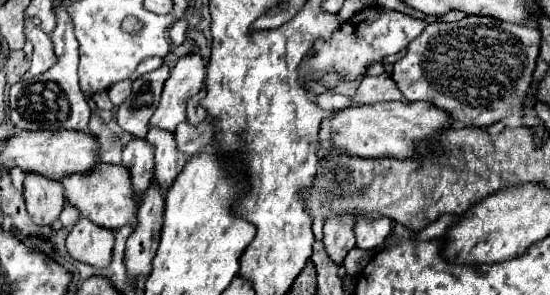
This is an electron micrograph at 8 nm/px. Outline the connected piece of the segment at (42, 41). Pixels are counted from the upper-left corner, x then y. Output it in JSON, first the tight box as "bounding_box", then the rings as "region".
{"bounding_box":[26,19,58,77],"region":[[[32,19],[26,21],[26,37],[34,45],[34,53],[32,53],[32,59],[30,59],[28,73],[32,77],[36,77],[36,75],[48,71],[58,59],[56,59],[54,47],[52,47],[52,39],[40,27],[36,27]]]}

